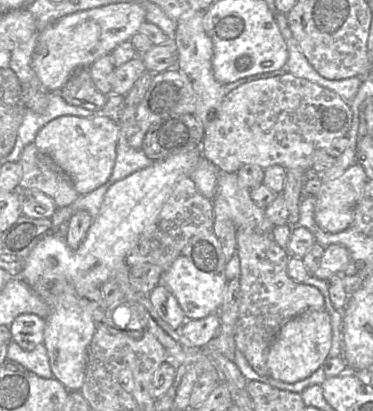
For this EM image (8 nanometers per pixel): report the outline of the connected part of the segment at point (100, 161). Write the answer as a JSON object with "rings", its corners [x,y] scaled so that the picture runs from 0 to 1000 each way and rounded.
{"rings":[[[271,277],[236,287],[164,282],[102,321],[91,350],[185,426],[212,474],[225,474],[292,438],[311,389],[319,321],[319,302],[303,287]]]}

